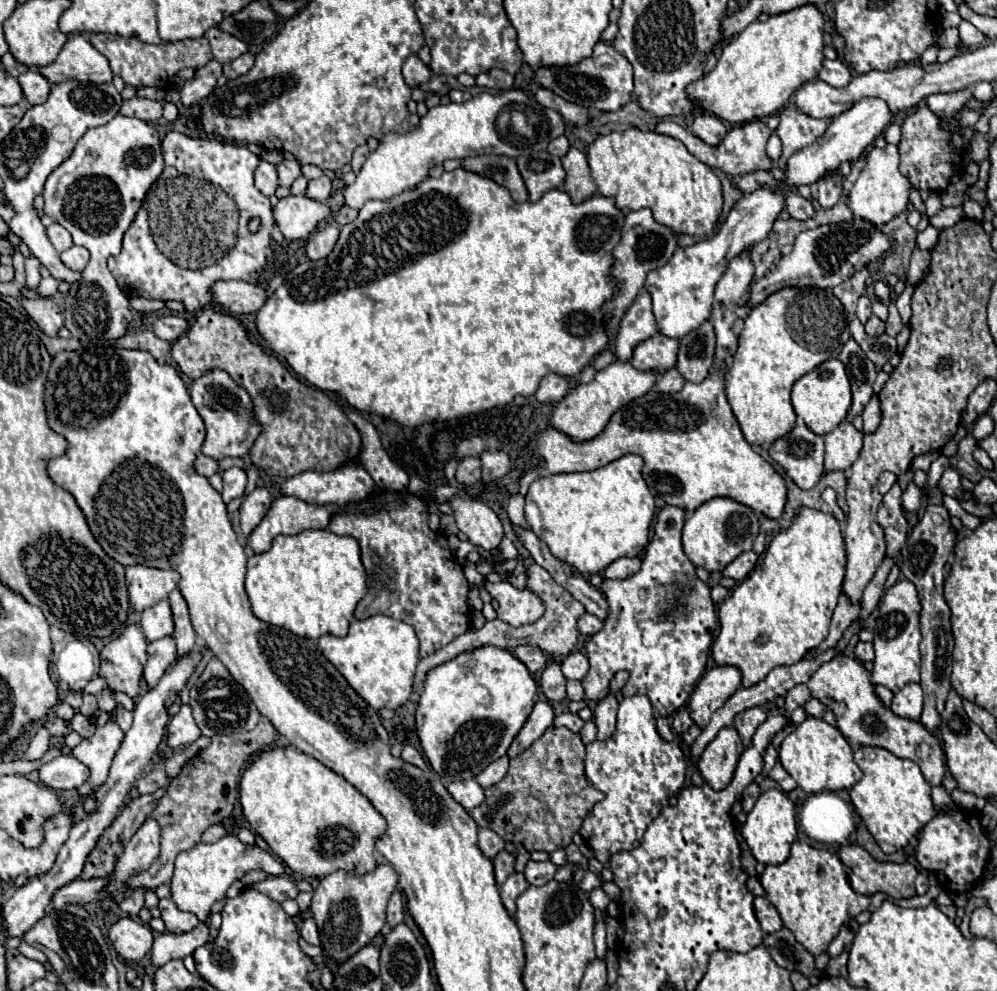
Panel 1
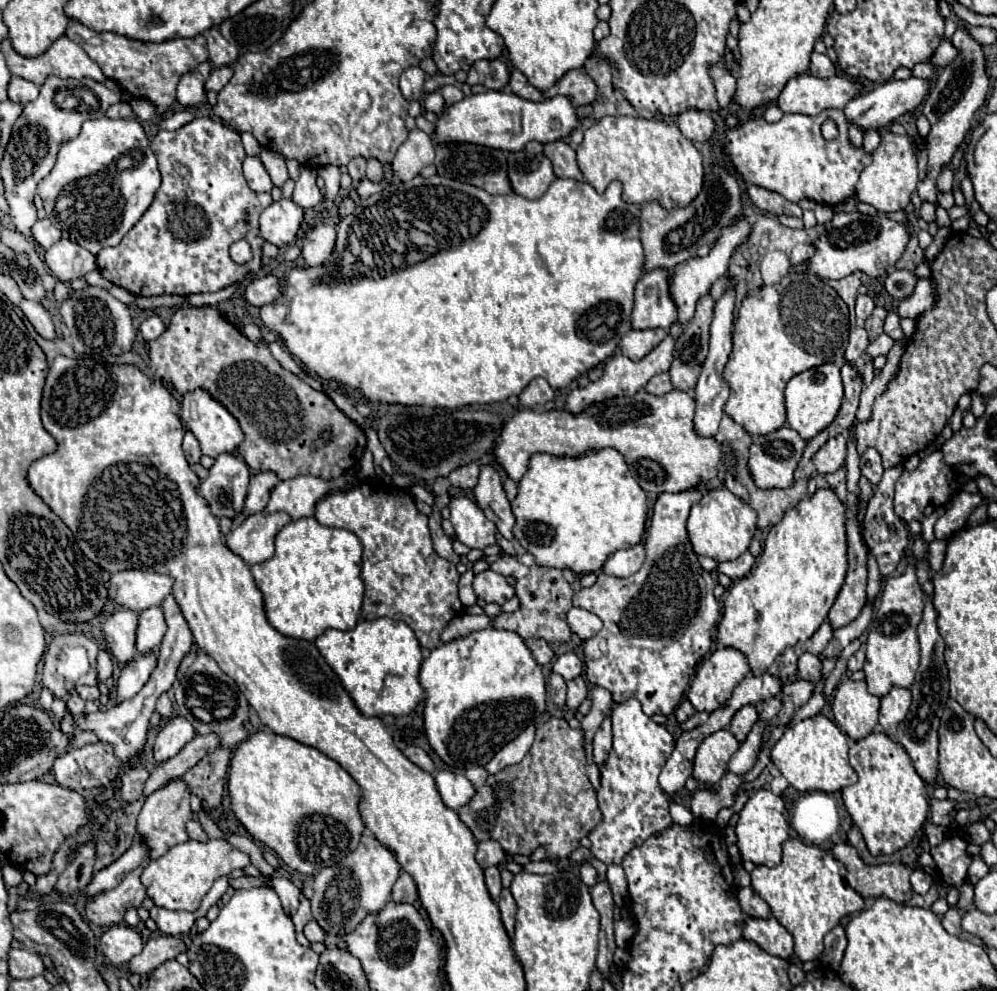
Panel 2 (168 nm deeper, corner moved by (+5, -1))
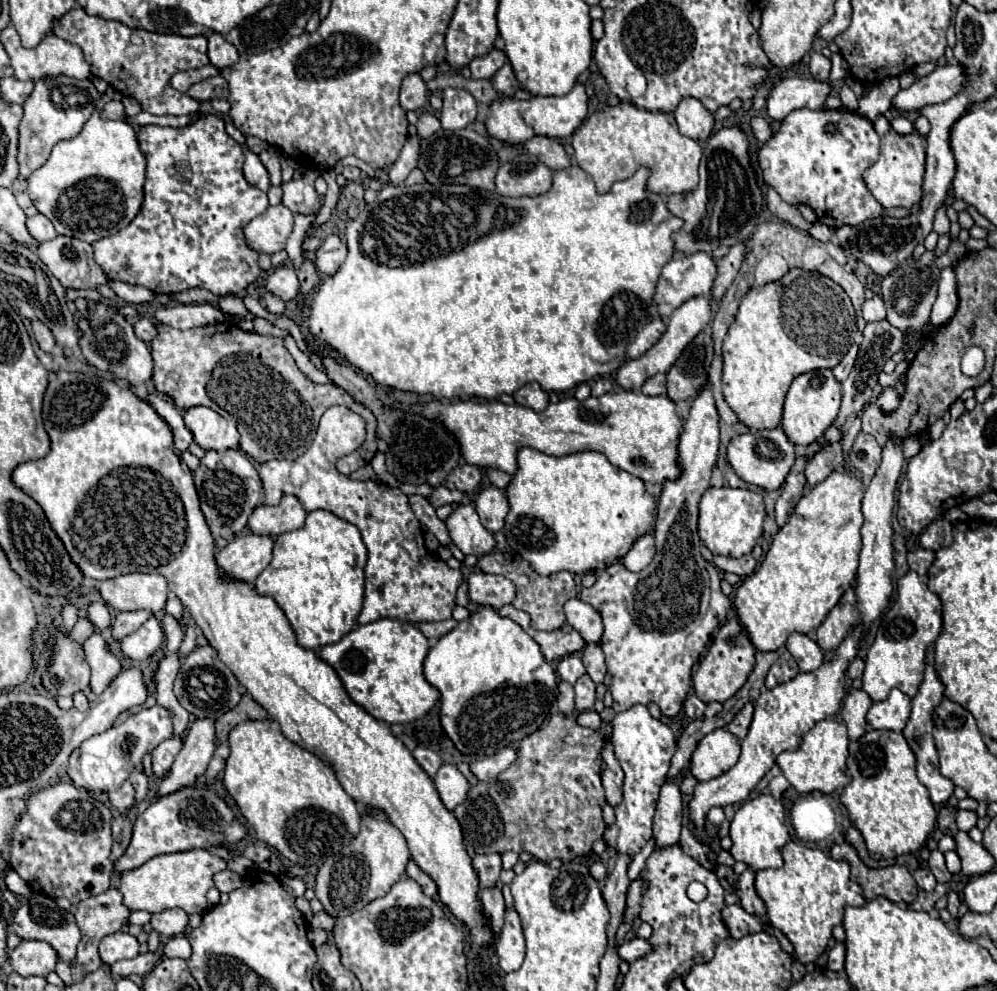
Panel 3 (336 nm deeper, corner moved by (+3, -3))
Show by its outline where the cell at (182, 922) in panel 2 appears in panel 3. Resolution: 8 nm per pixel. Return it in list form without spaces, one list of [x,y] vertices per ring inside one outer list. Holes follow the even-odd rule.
[[[171,908],[171,910],[165,910],[165,912],[153,914],[151,916],[151,926],[159,934],[163,934],[167,938],[173,938],[173,936],[179,936],[179,934],[183,934],[187,930],[189,916],[181,908]]]

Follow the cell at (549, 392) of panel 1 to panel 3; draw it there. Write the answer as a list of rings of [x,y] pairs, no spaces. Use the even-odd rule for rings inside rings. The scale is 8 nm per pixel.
[[[531,382],[531,384],[525,384],[523,388],[519,388],[515,394],[513,394],[515,402],[521,404],[521,406],[527,406],[535,412],[543,412],[549,404],[549,396],[547,392],[537,384],[537,382]]]

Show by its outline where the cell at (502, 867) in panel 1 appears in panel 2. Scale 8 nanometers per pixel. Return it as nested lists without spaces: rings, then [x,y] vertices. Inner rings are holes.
[[[489,866],[485,870],[485,884],[489,890],[489,896],[493,898],[493,902],[499,902],[499,894],[501,894],[501,876],[499,876],[499,868],[497,866]]]

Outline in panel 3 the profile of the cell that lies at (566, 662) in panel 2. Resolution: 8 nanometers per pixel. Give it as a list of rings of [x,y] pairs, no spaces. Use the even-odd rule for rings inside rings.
[[[563,656],[557,664],[557,674],[561,680],[575,684],[577,678],[581,678],[585,674],[585,666],[579,656]]]

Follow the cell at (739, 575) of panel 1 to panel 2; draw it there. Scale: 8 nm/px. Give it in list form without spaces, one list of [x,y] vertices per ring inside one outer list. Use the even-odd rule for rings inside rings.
[[[745,552],[745,554],[743,554],[743,556],[739,556],[737,560],[719,562],[717,570],[719,570],[719,572],[723,572],[723,574],[727,574],[731,580],[739,580],[739,578],[743,578],[743,576],[747,576],[747,574],[751,572],[753,562],[755,562],[755,558],[753,558],[749,552]]]

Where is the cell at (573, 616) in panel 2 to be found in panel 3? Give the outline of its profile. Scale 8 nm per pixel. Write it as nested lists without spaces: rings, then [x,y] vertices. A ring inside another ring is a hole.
[[[573,598],[565,604],[567,624],[571,624],[585,642],[599,642],[603,636],[603,622],[595,608],[585,604],[579,598]]]

